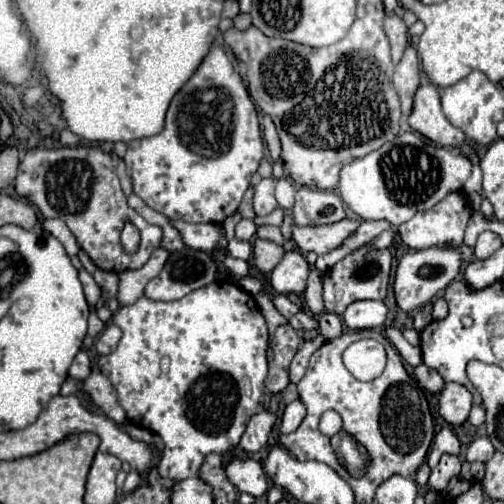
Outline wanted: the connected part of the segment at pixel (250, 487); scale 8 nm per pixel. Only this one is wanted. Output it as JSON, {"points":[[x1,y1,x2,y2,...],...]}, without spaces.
{"points":[[231,459,225,467,225,473,241,493,261,497,267,491,267,475,255,459]]}

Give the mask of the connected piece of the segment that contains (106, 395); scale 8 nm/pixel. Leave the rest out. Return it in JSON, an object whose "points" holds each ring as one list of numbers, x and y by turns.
{"points":[[93,371,87,379,85,379,85,391,91,395,93,403,115,423,123,425,127,421,127,413,123,411,123,407,117,403,117,393,113,389,113,385,107,381,107,377,103,377,103,373]]}

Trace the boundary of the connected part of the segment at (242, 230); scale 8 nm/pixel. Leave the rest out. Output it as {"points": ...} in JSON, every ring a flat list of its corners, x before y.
{"points":[[241,219,235,227,235,237,239,241,251,241,253,235,255,235,255,223,251,219]]}

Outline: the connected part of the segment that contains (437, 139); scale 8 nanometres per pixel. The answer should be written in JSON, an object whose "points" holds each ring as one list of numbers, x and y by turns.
{"points":[[427,83,421,85,417,95,415,95,415,105,413,113,409,115,409,125,419,131,423,137,431,139,433,143,447,147,453,145,457,149,465,149,465,157,477,165,479,157,473,149,473,145,467,141,465,133,457,127,453,127,447,117,441,111,441,101,439,101,439,91,435,85]]}

